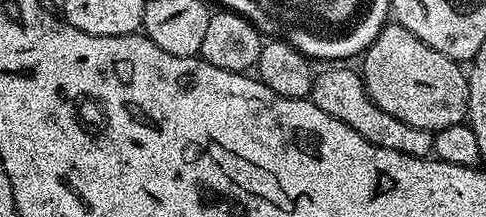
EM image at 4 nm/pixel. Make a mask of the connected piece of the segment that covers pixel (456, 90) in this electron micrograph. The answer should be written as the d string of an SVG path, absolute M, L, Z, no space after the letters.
M388 23L376 35L376 39L367 47L366 52L361 54L362 69L360 76L372 103L380 107L380 111L388 111L400 123L408 123L417 129L437 131L444 127L463 124L468 114L468 73L459 62L448 59L448 55L440 55L428 43L416 39L412 31L408 31L397 23Z

